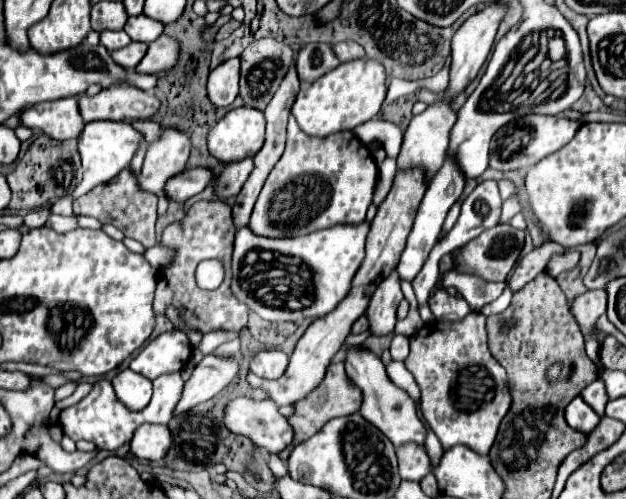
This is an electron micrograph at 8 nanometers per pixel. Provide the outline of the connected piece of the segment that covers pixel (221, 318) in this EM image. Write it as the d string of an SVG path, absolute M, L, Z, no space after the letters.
M201 200L195 202L181 222L171 222L161 236L161 246L175 250L171 264L159 270L157 276L157 292L153 302L155 316L165 316L167 308L173 306L179 310L179 322L185 328L199 330L201 334L207 334L211 330L227 330L227 332L239 332L247 326L247 306L241 304L229 284L231 280L225 278L223 284L217 290L201 290L195 280L195 268L201 260L217 258L223 262L225 270L231 268L231 252L233 252L233 236L235 226L231 220L231 206L223 200Z

